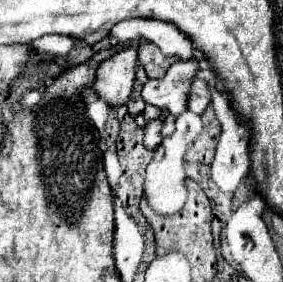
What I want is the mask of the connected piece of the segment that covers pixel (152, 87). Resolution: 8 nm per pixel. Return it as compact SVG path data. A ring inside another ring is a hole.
M179 60L171 64L167 74L159 80L149 80L143 86L143 100L157 108L179 116L187 110L187 92L199 70L199 60Z

